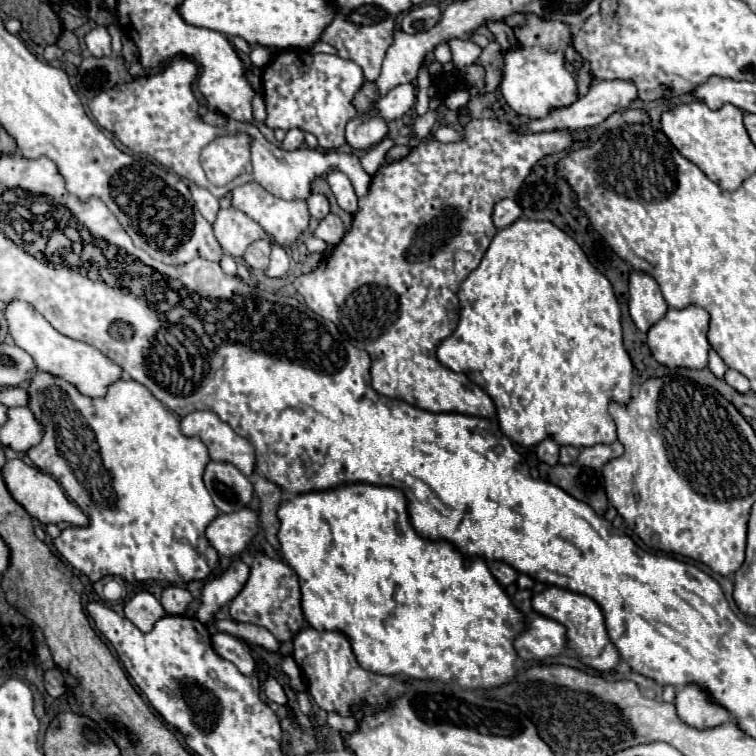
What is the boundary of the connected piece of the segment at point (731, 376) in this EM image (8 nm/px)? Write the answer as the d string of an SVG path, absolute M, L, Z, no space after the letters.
M729 369L729 371L725 373L725 381L727 381L733 389L737 389L739 393L749 393L749 391L751 391L751 387L749 387L749 379L747 379L745 375L737 373L735 369Z

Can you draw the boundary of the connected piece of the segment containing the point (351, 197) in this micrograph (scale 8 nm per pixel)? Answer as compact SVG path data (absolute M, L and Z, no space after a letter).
M329 173L327 183L329 183L339 207L353 215L357 211L357 195L355 195L353 185L347 179L347 175L345 173Z

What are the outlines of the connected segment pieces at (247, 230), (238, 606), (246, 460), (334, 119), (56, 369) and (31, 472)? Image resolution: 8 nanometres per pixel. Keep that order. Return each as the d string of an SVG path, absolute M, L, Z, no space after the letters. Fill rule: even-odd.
M233 207L219 211L213 223L213 231L221 249L235 259L241 257L241 253L253 243L253 239L269 239L259 223L251 221L251 217Z
M255 551L249 579L229 603L229 613L235 621L267 627L279 641L293 639L305 623L299 605L299 583L295 571L283 559L271 559L265 553Z
M193 411L181 419L181 431L189 437L199 437L213 461L233 463L243 475L251 475L255 469L255 453L251 443L237 435L227 423L223 423L213 411Z
M287 49L277 53L271 63L263 71L263 87L265 87L265 103L267 103L267 127L271 129L301 129L309 131L319 139L319 145L323 149L339 149L345 143L345 125L351 117L355 117L355 107L351 105L351 97L355 95L355 89L360 89L363 85L364 77L362 69L347 59L341 59L337 55L325 55L325 53L315 53L311 55L309 51L303 49ZM321 59L329 59L329 69L325 67L325 81L323 81L323 67Z
M11 299L5 305L5 319L9 323L9 335L21 349L25 349L33 357L39 371L49 371L55 373L57 377L63 377L65 381L71 381L71 385L75 385L83 395L103 397L107 393L107 385L123 377L121 369L115 363L111 363L107 357L103 357L99 349L83 341L65 337L55 327L51 327L51 323L39 311L35 311L27 301Z
M7 459L3 465L3 481L11 493L11 497L35 519L39 519L43 525L47 523L69 523L69 525L87 525L85 513L67 497L67 493L61 489L61 485L47 473L23 463L21 459Z

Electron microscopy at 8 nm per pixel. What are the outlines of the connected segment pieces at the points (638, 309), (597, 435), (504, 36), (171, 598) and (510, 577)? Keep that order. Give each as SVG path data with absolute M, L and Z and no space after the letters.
M631 271L629 277L629 311L631 319L639 331L647 333L663 313L667 313L667 303L659 291L659 285L647 273Z
M519 219L519 221L511 223L509 227L501 229L493 237L493 241L491 241L489 249L485 251L479 267L473 269L469 273L469 277L461 283L459 301L461 301L459 325L453 331L453 335L447 337L439 345L437 359L445 367L449 367L451 371L459 371L459 373L469 375L469 379L475 381L495 401L499 427L511 441L515 441L523 447L537 445L543 439L553 439L559 445L573 445L573 447L589 447L589 445L597 445L597 443L611 445L613 441L617 441L615 423L613 423L607 407L609 407L609 401L627 403L631 399L631 387L633 387L633 365L631 365L631 359L623 347L621 309L619 309L619 303L615 299L611 283L605 279L605 275L601 275L589 263L583 249L567 233L563 233L561 229L551 225L549 221L527 221L527 219Z
M487 21L485 25L489 29L489 33L495 37L495 41L501 45L503 51L507 49L513 49L517 45L515 41L515 35L513 35L513 29L507 27L503 21Z
M177 585L167 587L161 595L161 605L167 613L187 613L191 601L193 601L193 595L187 589Z
M491 561L489 571L491 571L491 575L497 579L497 583L501 587L507 587L507 585L515 583L517 577L519 577L519 573L515 569L511 569L511 565L507 565L503 561Z

